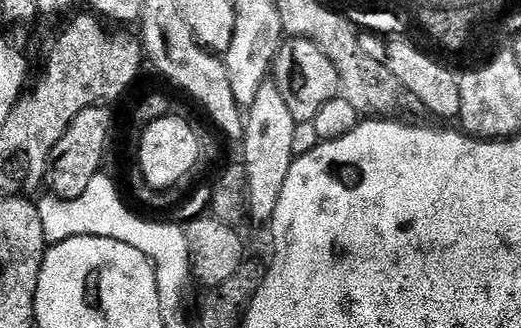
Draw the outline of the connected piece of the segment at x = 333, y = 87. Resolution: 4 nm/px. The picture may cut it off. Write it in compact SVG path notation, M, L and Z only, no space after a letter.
M297 35L292 39L294 41L286 40L278 50L272 63L271 77L276 81L279 95L283 95L293 118L299 123L311 123L315 115L319 115L319 107L338 96L341 88L339 75L335 71L335 63L327 59L316 40L305 35Z

